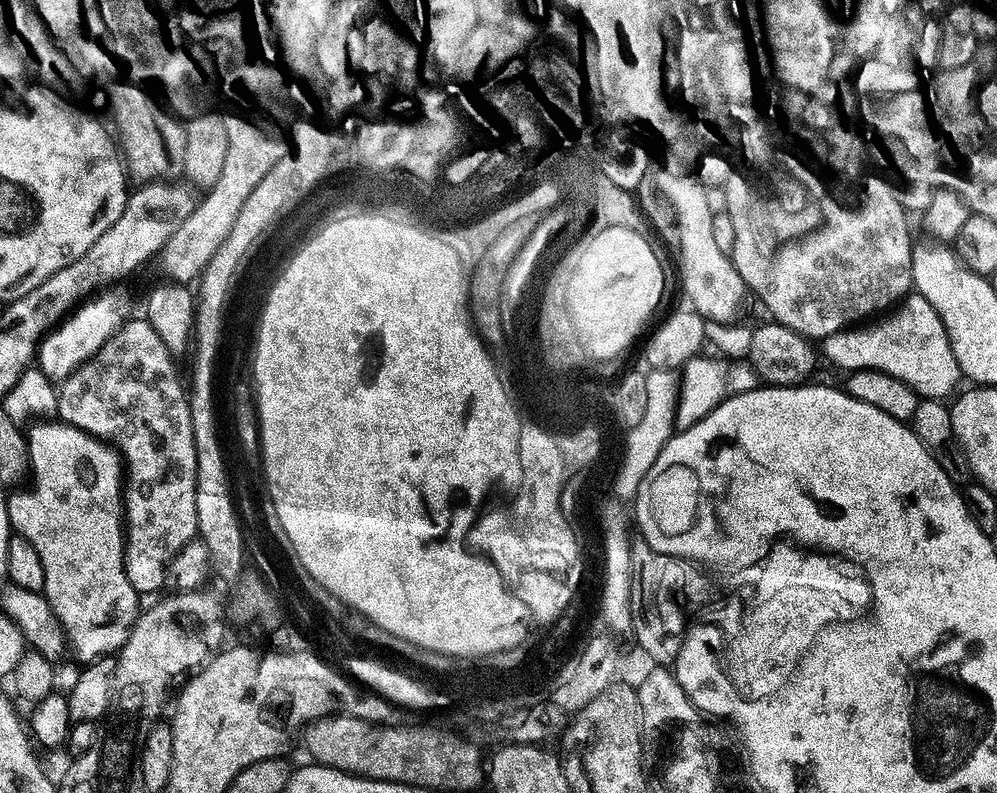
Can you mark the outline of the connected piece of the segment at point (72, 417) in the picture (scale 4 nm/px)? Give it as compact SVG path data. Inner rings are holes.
M132 318L114 338L110 338L110 342L106 342L106 346L91 362L63 381L58 392L59 419L89 436L95 436L97 440L111 444L126 465L126 487L123 495L126 513L124 565L126 578L130 578L130 586L134 586L134 590L144 598L155 592L165 591L172 559L183 548L193 544L200 535L194 422L191 420L189 393L185 385L180 385L176 364L170 350L166 350L162 343L162 338L154 334L154 326L150 326L147 319Z

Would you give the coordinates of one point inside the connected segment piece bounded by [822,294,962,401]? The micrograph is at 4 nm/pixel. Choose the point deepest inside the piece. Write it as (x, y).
(912, 345)

